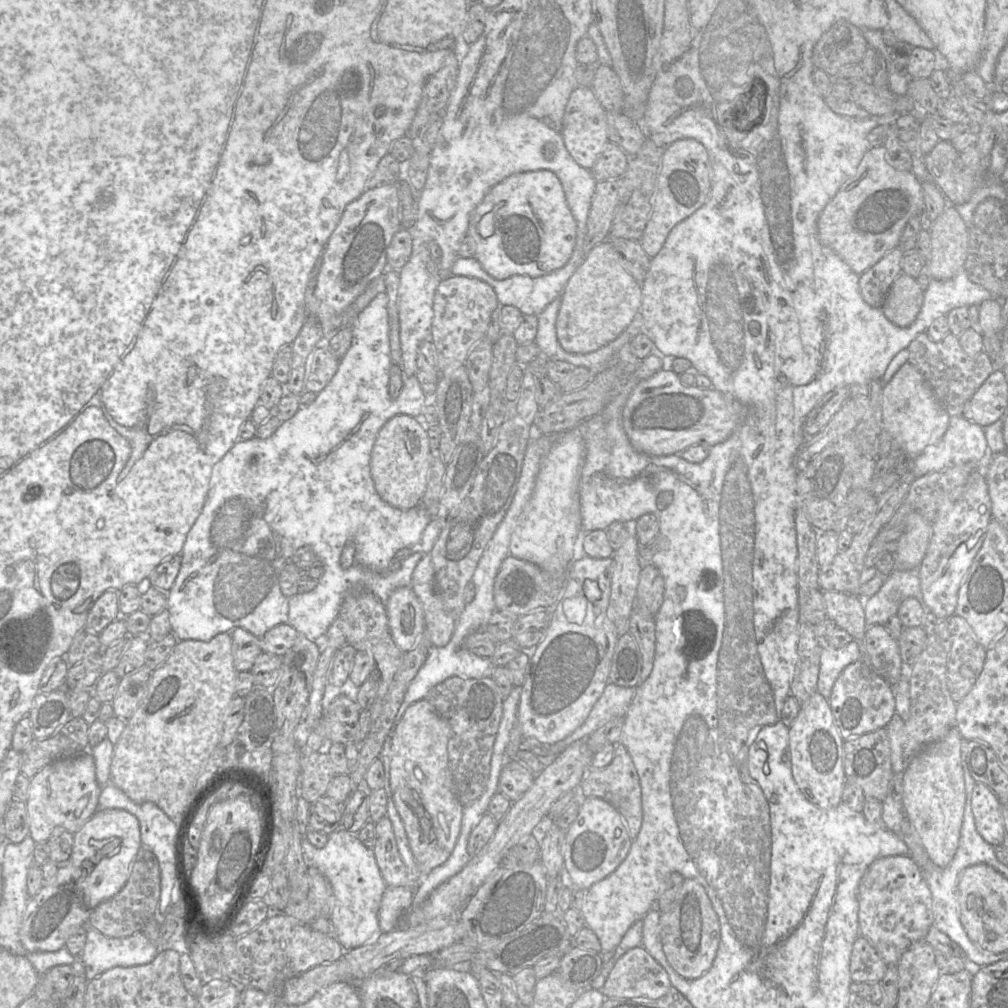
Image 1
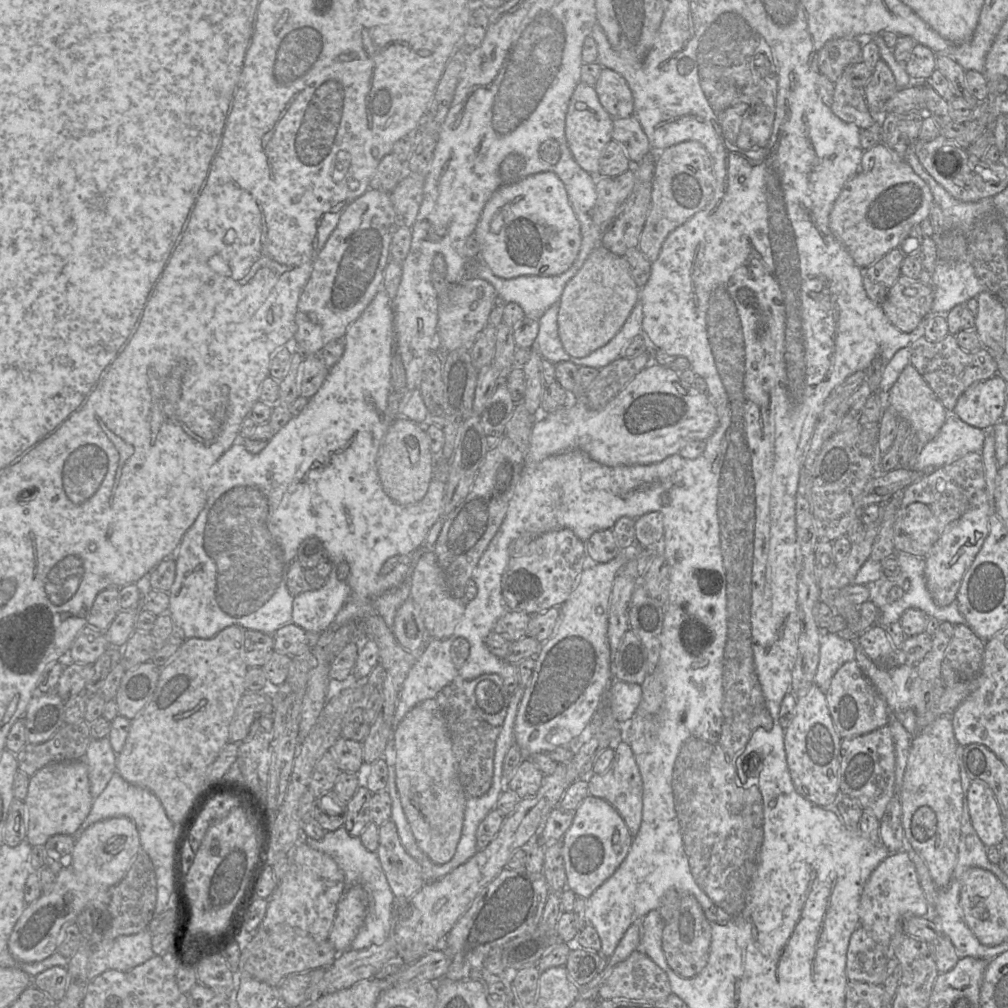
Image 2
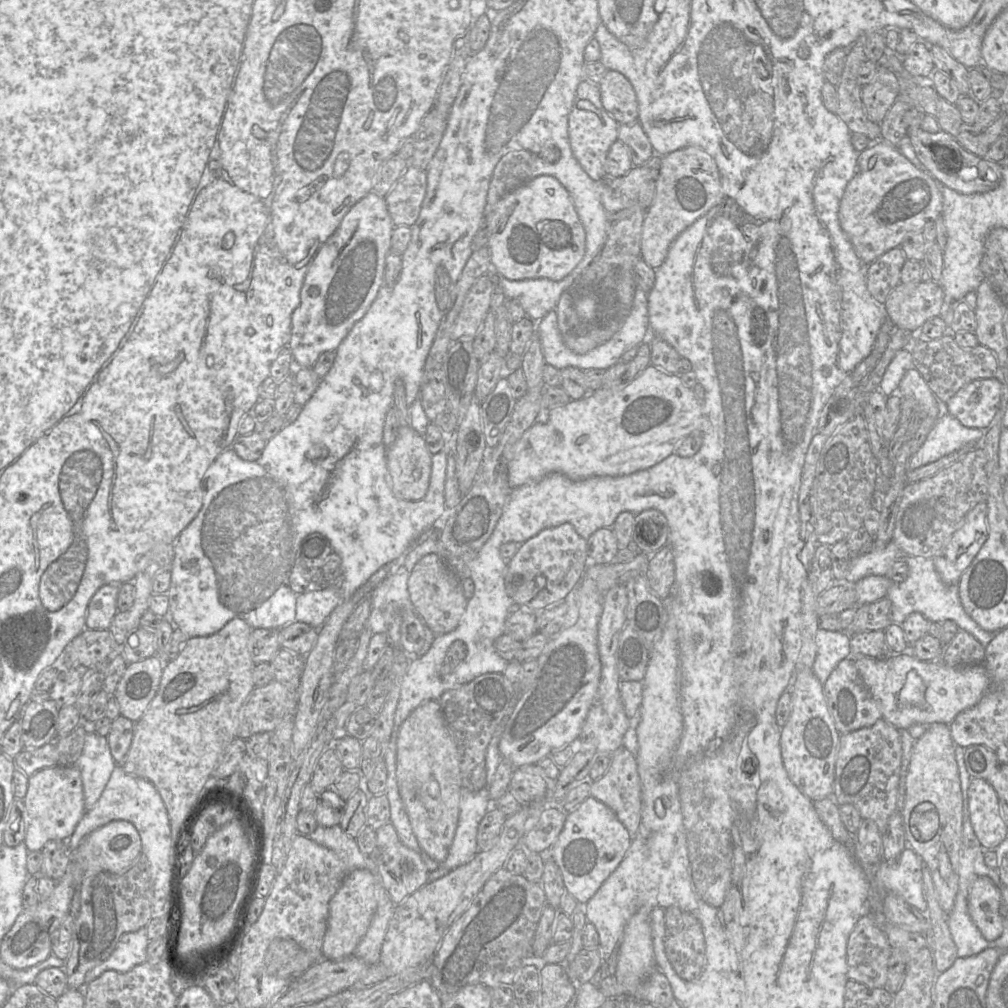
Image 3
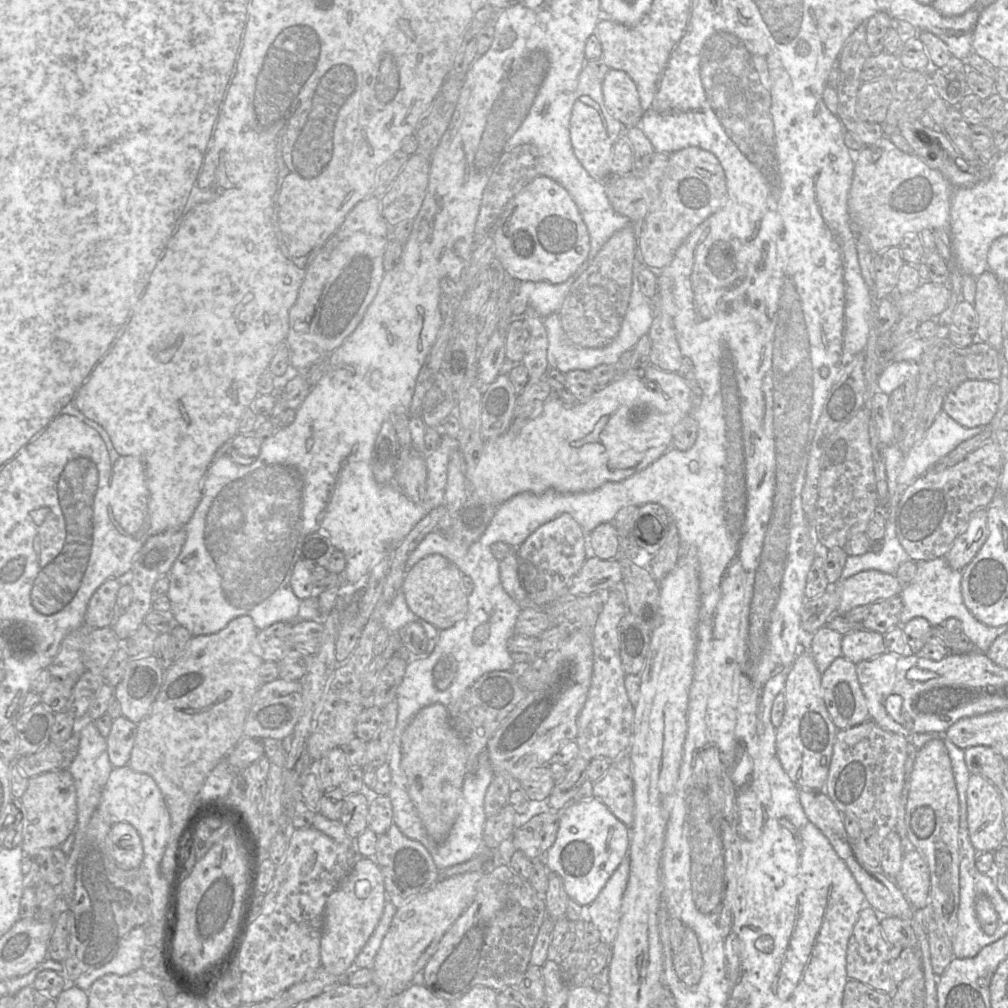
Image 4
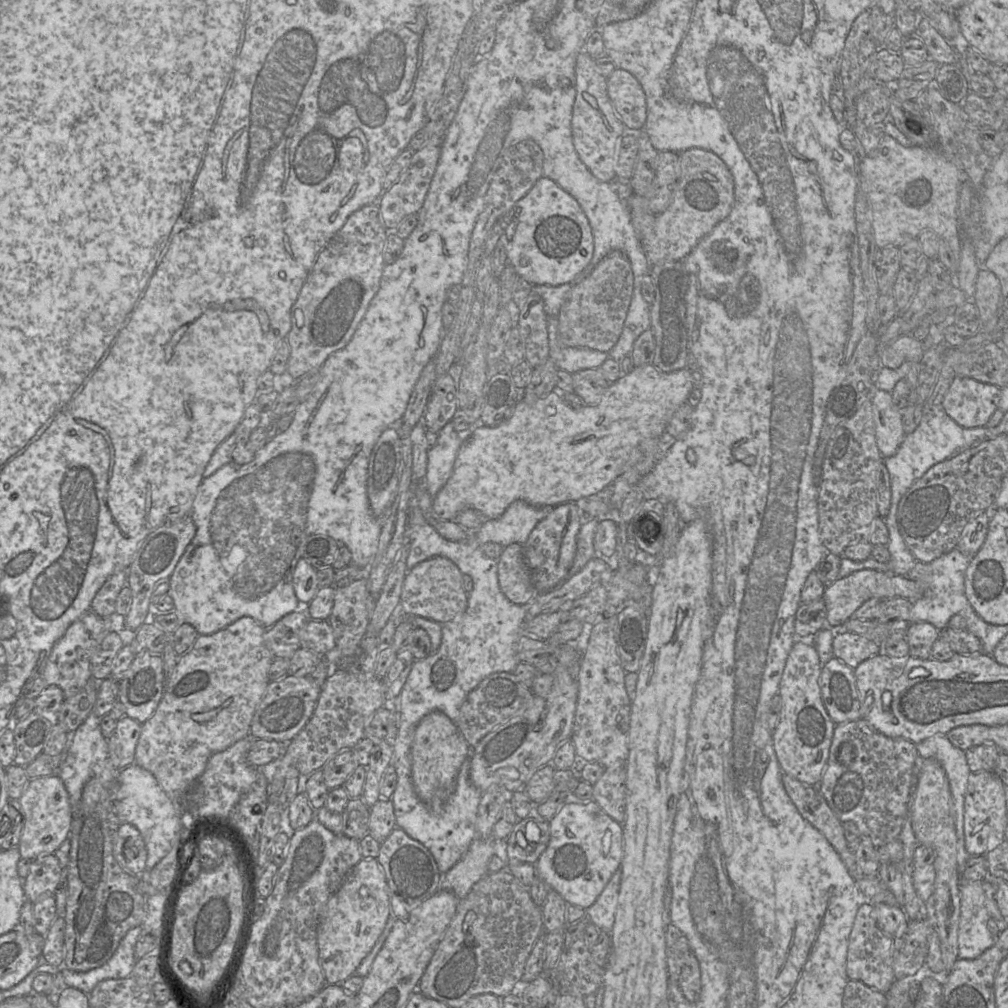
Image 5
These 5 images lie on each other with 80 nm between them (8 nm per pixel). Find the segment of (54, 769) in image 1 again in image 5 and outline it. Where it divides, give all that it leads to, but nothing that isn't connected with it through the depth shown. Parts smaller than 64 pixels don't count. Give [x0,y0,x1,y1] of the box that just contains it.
[18,775,73,860]

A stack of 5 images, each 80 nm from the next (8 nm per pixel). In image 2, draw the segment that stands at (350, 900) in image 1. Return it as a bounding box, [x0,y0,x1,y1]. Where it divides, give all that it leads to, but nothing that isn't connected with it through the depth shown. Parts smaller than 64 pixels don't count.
[302,827,395,950]

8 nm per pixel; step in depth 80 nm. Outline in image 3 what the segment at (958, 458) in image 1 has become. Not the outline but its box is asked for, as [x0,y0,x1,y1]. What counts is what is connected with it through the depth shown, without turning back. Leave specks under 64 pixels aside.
[908,412,984,471]

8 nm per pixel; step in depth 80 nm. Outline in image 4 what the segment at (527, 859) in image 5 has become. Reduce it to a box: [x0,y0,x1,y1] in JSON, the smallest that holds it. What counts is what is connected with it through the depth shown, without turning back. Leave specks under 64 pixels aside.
[511,810,560,859]

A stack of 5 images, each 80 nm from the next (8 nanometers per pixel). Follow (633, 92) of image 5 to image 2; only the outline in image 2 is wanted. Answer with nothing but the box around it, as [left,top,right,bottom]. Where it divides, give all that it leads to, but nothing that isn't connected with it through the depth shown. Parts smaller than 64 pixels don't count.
[594,67,634,119]

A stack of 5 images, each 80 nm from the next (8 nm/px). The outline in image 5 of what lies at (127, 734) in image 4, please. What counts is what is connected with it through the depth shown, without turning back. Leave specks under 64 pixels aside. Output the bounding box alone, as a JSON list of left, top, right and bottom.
[107,716,142,770]

